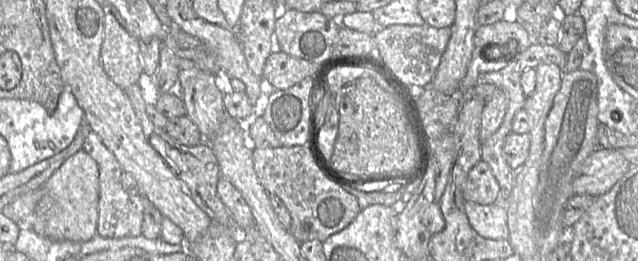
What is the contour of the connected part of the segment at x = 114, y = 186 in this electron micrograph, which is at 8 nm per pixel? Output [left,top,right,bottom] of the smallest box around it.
[82,130,146,238]

